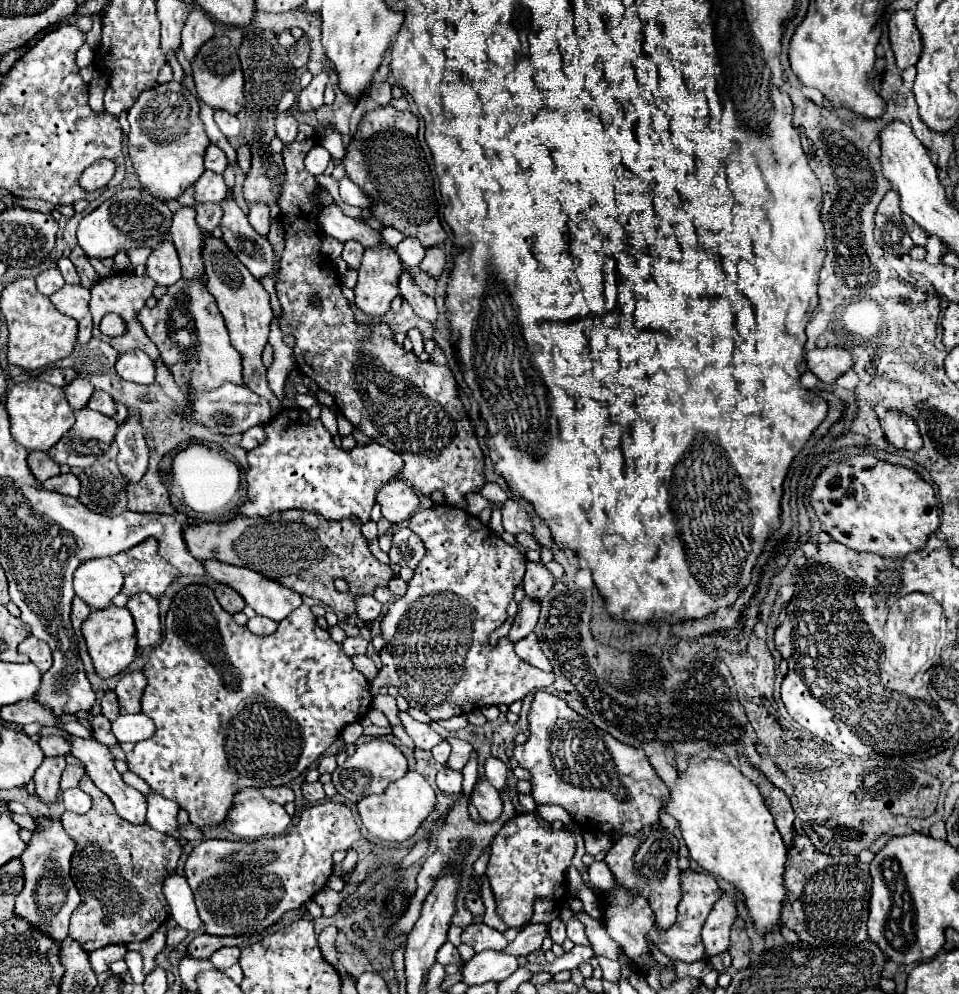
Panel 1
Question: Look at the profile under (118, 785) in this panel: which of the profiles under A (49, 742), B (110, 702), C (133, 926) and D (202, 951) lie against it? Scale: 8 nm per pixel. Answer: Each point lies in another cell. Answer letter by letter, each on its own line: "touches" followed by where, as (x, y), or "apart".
A: touches (68, 745)
B: apart
C: touches (111, 802)
D: apart

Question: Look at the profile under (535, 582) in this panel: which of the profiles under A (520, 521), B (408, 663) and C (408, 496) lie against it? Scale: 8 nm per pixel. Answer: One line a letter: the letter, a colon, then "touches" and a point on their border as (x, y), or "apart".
A: apart
B: touches (524, 572)
C: apart

